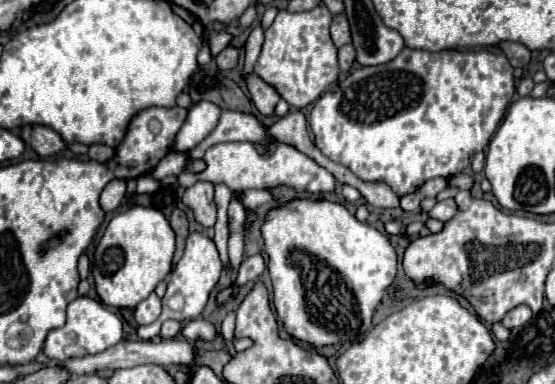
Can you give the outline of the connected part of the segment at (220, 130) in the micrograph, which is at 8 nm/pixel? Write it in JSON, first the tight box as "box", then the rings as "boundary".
{"box":[190,110,276,158],"boundary":[[[222,110],[218,126],[212,130],[212,134],[208,138],[204,138],[190,152],[190,156],[192,158],[202,158],[204,152],[210,146],[220,144],[220,142],[234,142],[234,140],[248,140],[248,142],[256,142],[256,144],[264,144],[264,146],[276,142],[252,114]]]}

